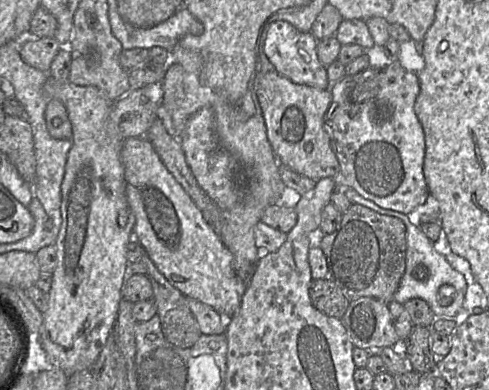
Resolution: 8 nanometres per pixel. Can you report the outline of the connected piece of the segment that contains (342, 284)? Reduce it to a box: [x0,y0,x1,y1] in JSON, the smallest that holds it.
[319,204,407,303]

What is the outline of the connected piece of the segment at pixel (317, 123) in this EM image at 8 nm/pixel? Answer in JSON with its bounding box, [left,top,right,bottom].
[257,69,340,182]

